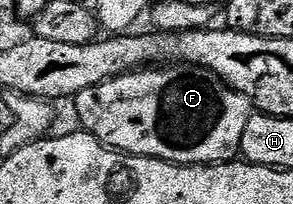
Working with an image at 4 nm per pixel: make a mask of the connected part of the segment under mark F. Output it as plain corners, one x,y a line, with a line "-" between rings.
153,66
143,70
128,72
113,80
102,82
98,86
90,86
74,97
76,116
80,119
79,127
93,136
105,148
114,152
126,152
130,156
148,156
152,160
166,160
170,164
226,164
240,156
242,133
246,130
246,122
254,115
254,109
245,96
238,94
229,84
223,84
213,72
195,66

